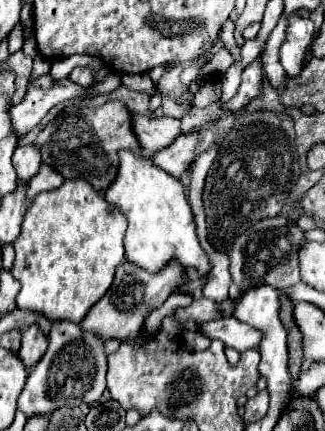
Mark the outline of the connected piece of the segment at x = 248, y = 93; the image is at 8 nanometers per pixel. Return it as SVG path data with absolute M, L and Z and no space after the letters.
M253 61L251 65L247 65L243 69L243 81L237 89L237 95L223 105L223 111L227 113L235 113L239 111L243 105L247 105L251 99L255 99L261 91L261 77L263 77L263 69L261 69L261 61Z

